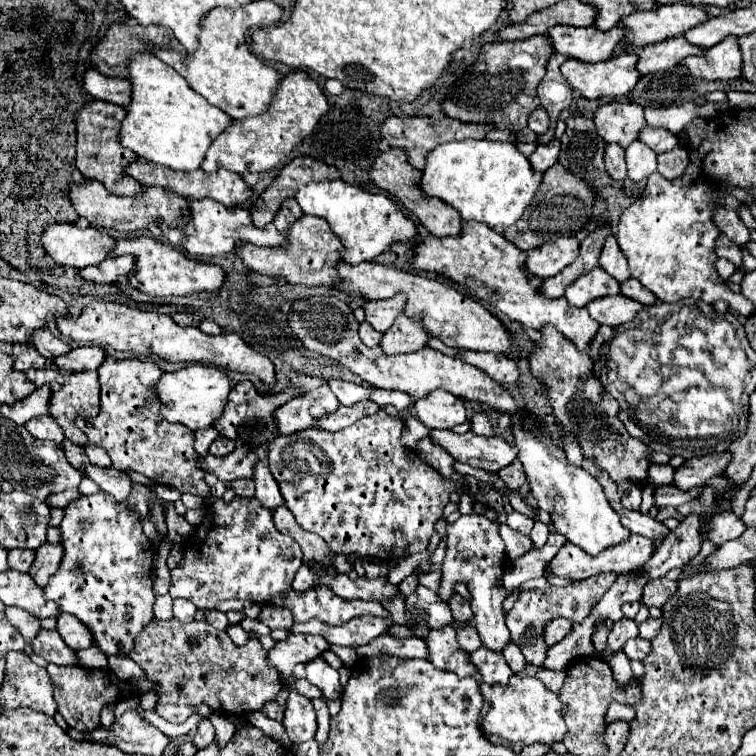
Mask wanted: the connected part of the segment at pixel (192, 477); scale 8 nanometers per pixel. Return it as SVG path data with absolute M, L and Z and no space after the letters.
M123 359L105 361L99 369L101 381L101 413L95 419L75 419L75 425L89 437L89 443L107 451L115 469L139 471L151 481L179 489L181 493L209 497L209 485L199 467L199 455L193 449L195 433L179 423L169 423L163 415L163 403L153 385L165 373L153 361Z

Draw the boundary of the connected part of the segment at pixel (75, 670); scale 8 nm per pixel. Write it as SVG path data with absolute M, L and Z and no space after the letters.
M47 665L45 667L51 681L53 681L53 691L55 691L55 701L59 705L61 717L67 721L69 727L77 731L95 731L101 721L101 709L107 705L117 705L119 701L125 701L133 693L133 685L129 681L121 681L115 671L111 669L85 669L81 665L77 667L59 667L59 665Z

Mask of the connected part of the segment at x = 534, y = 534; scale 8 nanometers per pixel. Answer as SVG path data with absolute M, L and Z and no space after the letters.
M535 519L535 525L533 525L533 531L531 531L531 539L535 543L535 547L543 547L545 541L549 537L549 525L543 523L541 519Z

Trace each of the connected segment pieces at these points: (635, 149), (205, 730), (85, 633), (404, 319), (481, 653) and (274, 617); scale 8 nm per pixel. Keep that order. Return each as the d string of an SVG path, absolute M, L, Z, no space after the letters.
M641 141L631 143L625 149L625 159L627 159L627 177L633 181L643 181L657 171L657 153L651 151Z
M203 719L203 721L199 723L199 727L197 727L197 735L195 735L195 739L193 739L193 745L195 745L197 749L203 749L203 747L207 747L209 743L213 743L213 739L215 739L215 729L213 729L213 725L209 723L209 719Z
M61 613L57 617L57 631L61 633L61 637L65 639L65 643L73 649L87 649L93 645L93 635L91 629L79 621L75 615L69 613Z
M399 315L395 319L393 327L385 331L385 335L381 339L381 349L389 355L413 353L413 351L423 349L429 339L431 339L431 335L423 327L421 315L415 315L415 317Z
M481 647L471 653L471 661L479 667L481 679L485 683L509 683L509 679L513 677L513 671L501 651L489 651Z
M263 605L259 615L257 615L257 621L269 625L271 629L285 629L285 631L289 631L291 625L293 625L293 615L285 607Z

